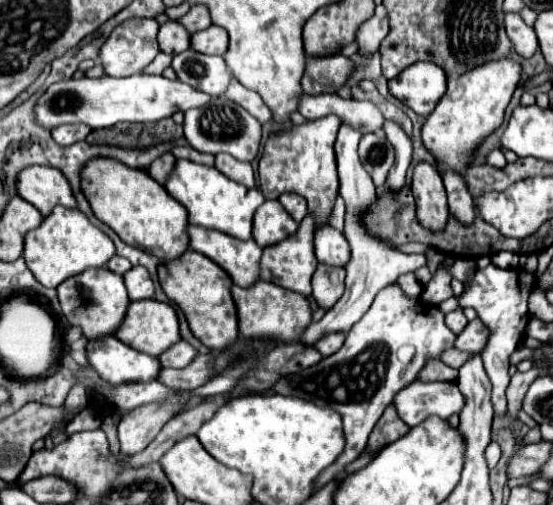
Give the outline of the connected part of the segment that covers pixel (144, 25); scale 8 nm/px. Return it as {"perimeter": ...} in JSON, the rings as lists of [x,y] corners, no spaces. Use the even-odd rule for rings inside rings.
{"perimeter":[[[127,19],[121,25],[117,25],[99,51],[105,73],[111,77],[129,77],[129,75],[141,73],[159,53],[157,31],[159,31],[159,25],[155,19]]]}

